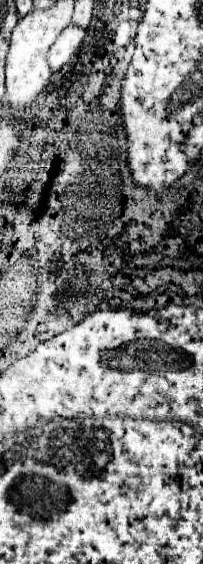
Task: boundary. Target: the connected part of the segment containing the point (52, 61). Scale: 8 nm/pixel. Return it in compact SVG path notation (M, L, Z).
M73 24L67 26L59 34L59 38L55 40L55 44L49 48L49 56L47 56L51 72L61 70L71 60L71 56L75 54L75 50L83 42L83 38L85 38L85 30L81 30L79 26L73 26Z

